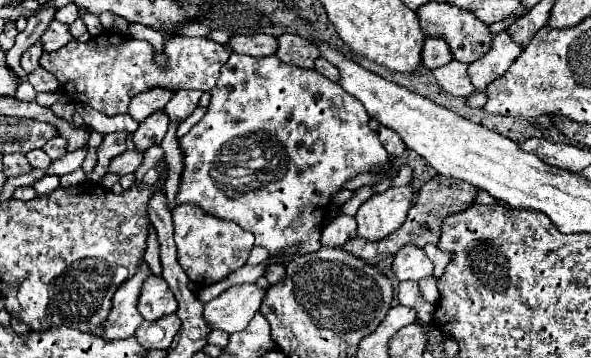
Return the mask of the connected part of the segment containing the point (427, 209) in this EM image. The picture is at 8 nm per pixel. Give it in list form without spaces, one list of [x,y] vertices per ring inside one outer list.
[[[436,175],[434,179],[430,179],[428,183],[424,183],[422,189],[418,189],[414,205],[408,211],[406,221],[402,223],[402,227],[398,231],[394,231],[388,239],[380,241],[380,243],[368,243],[360,237],[350,239],[348,243],[340,245],[340,249],[344,249],[346,253],[352,253],[354,257],[376,265],[378,261],[382,261],[386,255],[394,255],[400,247],[404,247],[406,243],[412,243],[416,247],[424,247],[426,243],[436,243],[438,241],[438,233],[440,233],[440,223],[446,215],[452,215],[456,211],[464,211],[474,203],[474,195],[476,195],[476,187],[468,185],[468,183],[460,183],[456,179],[444,179],[442,175]]]

